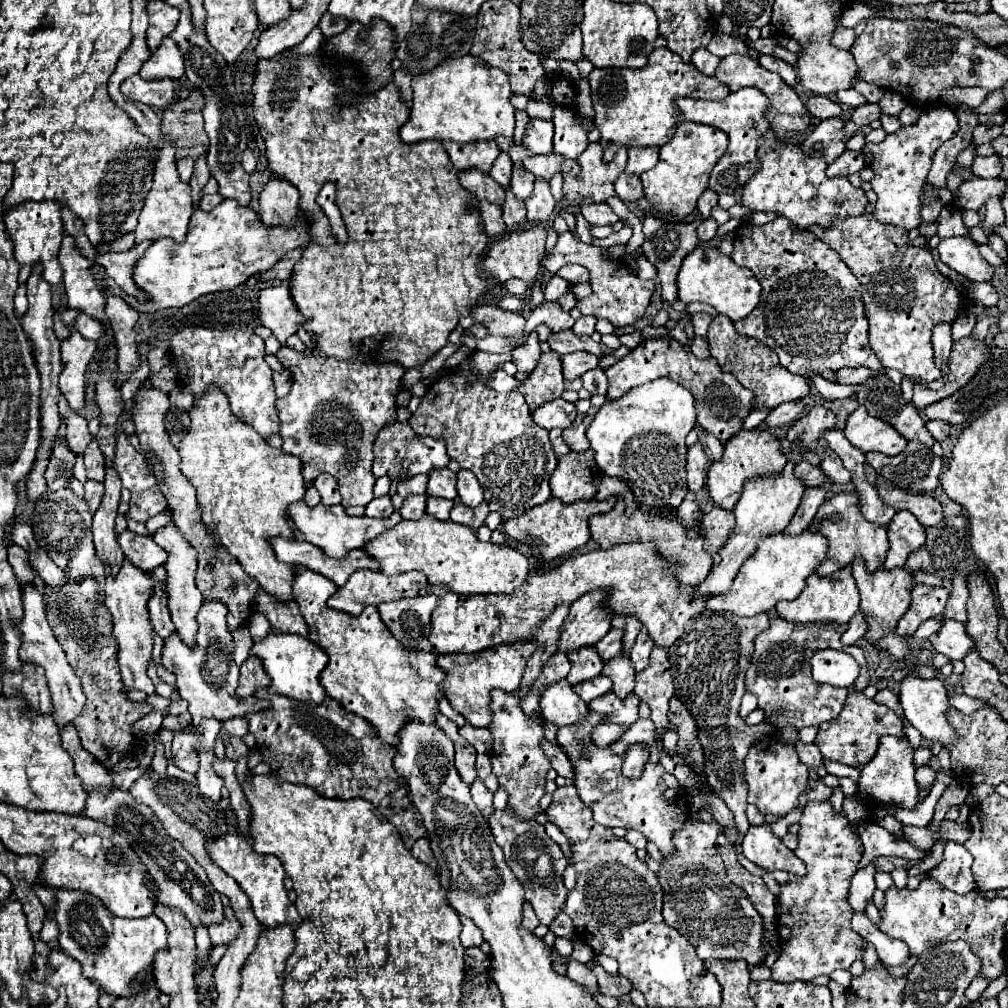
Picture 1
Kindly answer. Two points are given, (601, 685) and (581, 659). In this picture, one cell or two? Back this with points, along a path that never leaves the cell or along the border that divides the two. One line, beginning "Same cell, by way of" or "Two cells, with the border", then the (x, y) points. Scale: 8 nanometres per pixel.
Two cells, with the border (573, 687), (576, 686), (576, 684), (579, 684), (580, 682), (587, 682), (588, 680), (593, 680), (594, 678), (600, 676), (600, 674), (602, 673)

